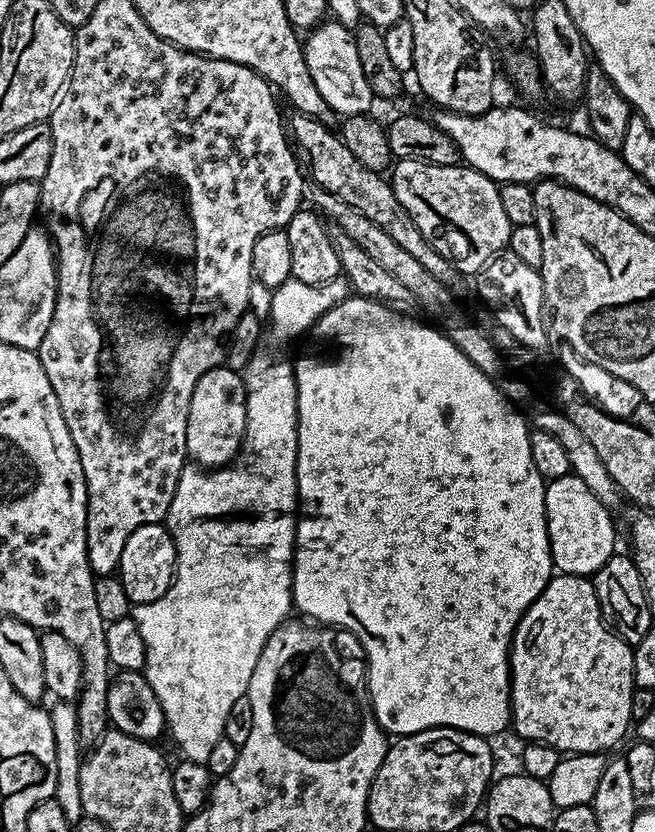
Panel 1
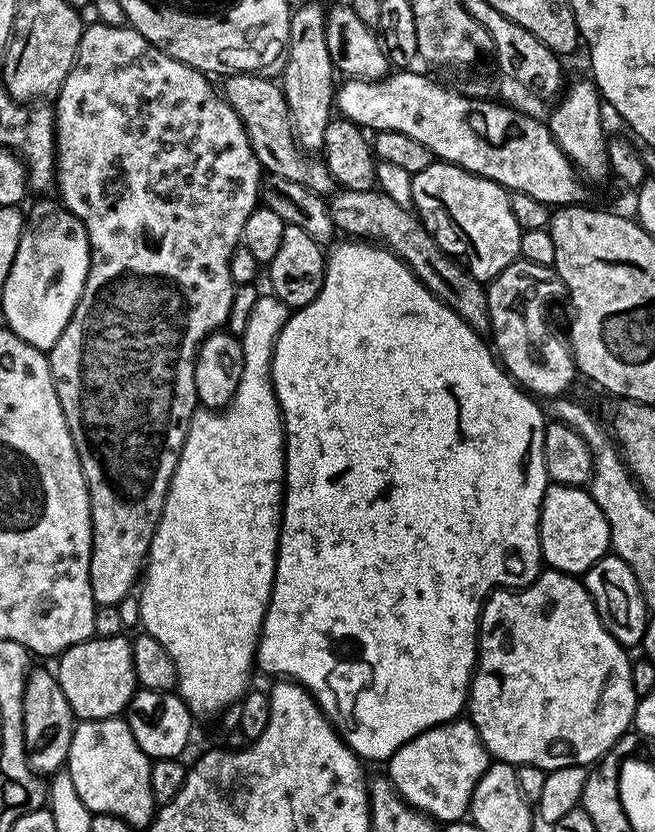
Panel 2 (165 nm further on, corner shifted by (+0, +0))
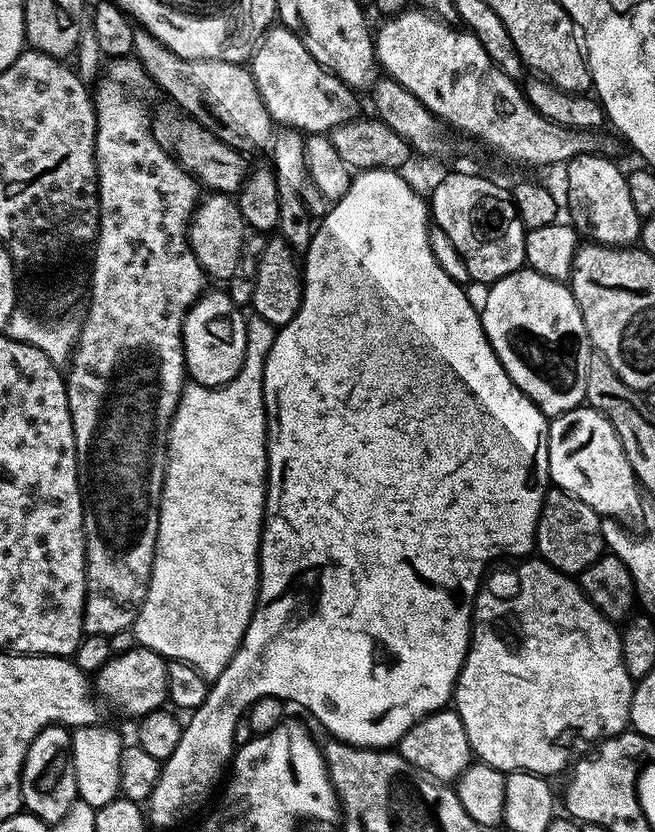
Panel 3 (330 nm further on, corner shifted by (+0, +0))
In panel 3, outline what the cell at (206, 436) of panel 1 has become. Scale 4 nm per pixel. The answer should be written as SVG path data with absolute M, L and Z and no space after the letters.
M205 291L184 316L184 366L191 383L223 388L242 370L248 350L246 316L229 293Z

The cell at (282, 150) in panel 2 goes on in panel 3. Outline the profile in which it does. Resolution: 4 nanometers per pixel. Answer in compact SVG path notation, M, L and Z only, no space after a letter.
M142 27L136 28L132 51L146 70L149 81L157 84L181 108L180 112L191 117L201 128L208 129L243 154L256 152L259 148L267 149L271 145L274 121L266 110L266 102L262 102L262 94L258 94L251 71L245 65L178 58L178 54L162 46L154 34Z

